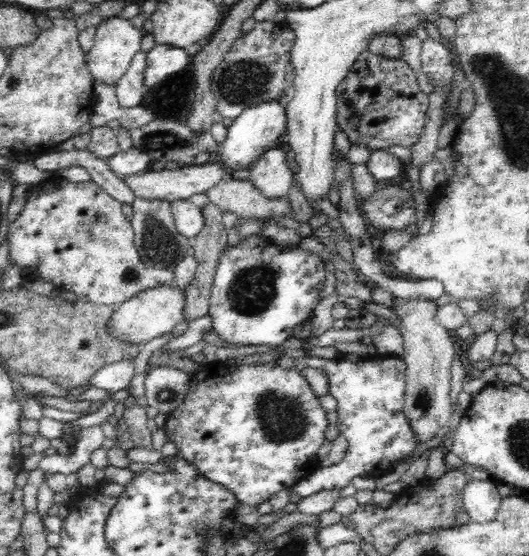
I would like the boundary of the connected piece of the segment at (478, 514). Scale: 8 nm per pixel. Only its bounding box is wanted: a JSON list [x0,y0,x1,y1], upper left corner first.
[463,480,502,523]

